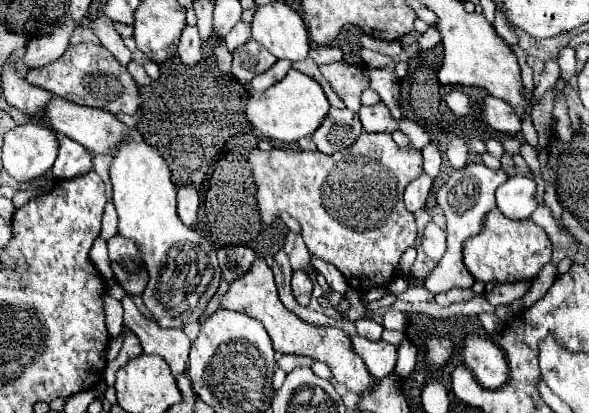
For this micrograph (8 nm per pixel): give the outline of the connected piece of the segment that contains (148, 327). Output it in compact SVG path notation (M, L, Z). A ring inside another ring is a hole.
M124 295L122 305L124 305L124 325L136 333L144 353L164 357L174 377L178 377L178 373L184 373L190 351L190 339L186 337L186 333L182 329L156 327L156 321L146 319L128 295Z

